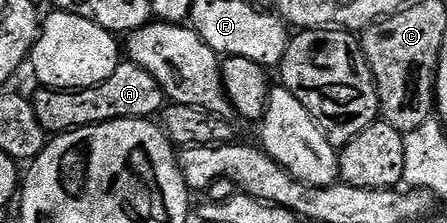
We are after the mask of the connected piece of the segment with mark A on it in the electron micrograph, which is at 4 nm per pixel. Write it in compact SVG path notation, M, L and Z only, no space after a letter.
M120 62L119 67L101 85L86 87L84 91L36 90L31 104L37 113L37 121L49 133L76 131L82 127L95 127L98 123L108 123L114 119L151 119L158 116L165 106L165 96L161 85L145 73L137 64Z

